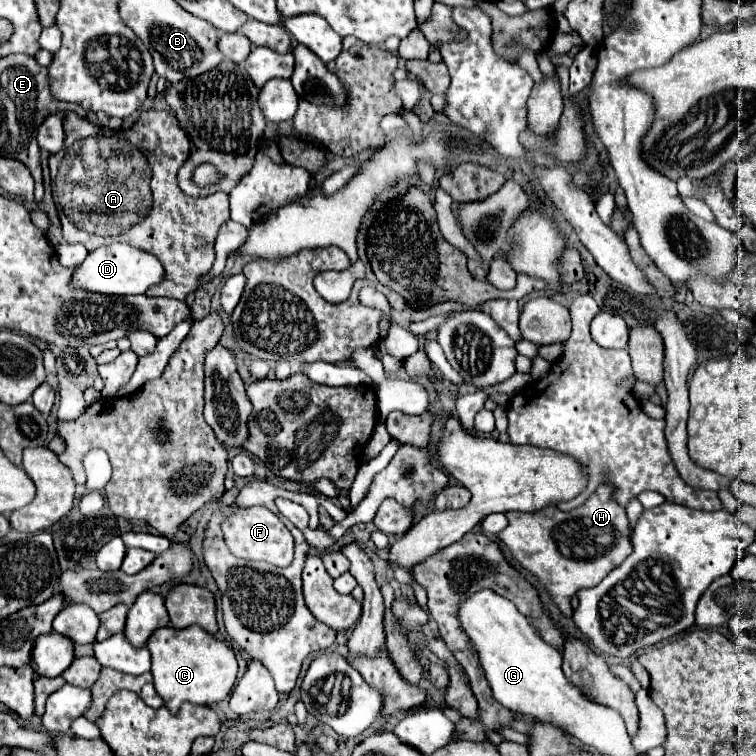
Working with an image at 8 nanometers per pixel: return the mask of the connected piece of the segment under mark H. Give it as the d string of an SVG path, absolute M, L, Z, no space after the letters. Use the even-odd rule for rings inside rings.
M608 480L602 482L582 506L570 512L556 512L556 506L548 506L538 512L506 512L506 516L508 526L498 538L526 570L538 576L567 618L573 615L570 598L578 590L598 586L608 572L632 554L630 522L626 510L614 500L614 486Z

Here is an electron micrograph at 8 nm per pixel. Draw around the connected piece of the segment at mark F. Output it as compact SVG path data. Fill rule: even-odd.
M254 506L248 510L238 510L238 514L224 520L221 528L226 544L230 546L232 554L236 554L238 558L264 560L283 567L288 566L293 560L294 538L290 530L284 526L284 522L268 508Z

